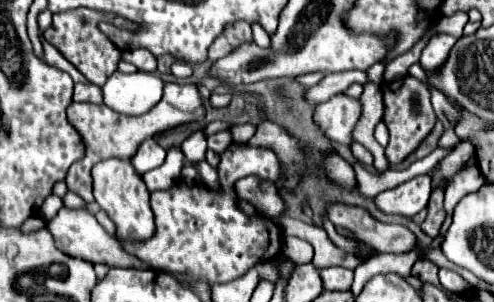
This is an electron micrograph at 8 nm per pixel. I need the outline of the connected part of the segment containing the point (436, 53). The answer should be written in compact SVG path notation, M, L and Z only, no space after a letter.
M438 34L432 36L432 40L428 42L428 46L422 50L420 56L420 64L426 72L436 72L440 70L440 66L444 66L444 58L448 58L448 50L452 50L452 46L458 42L458 38L448 36L448 34Z

